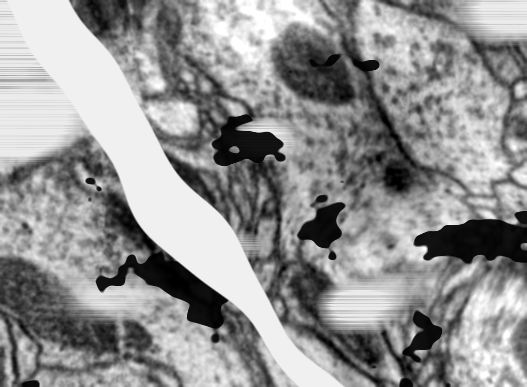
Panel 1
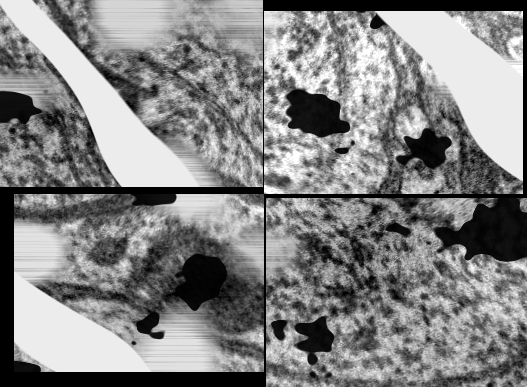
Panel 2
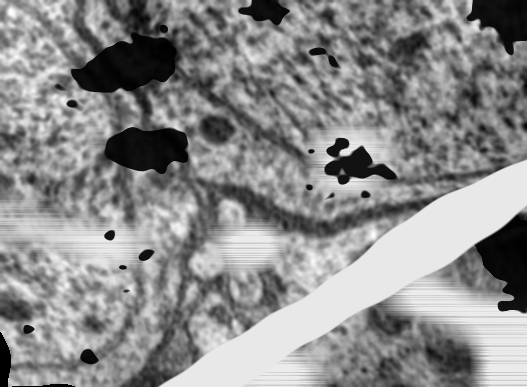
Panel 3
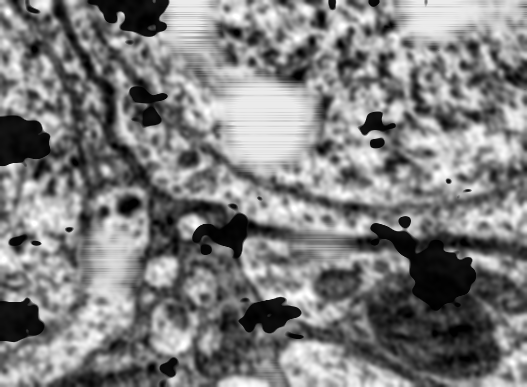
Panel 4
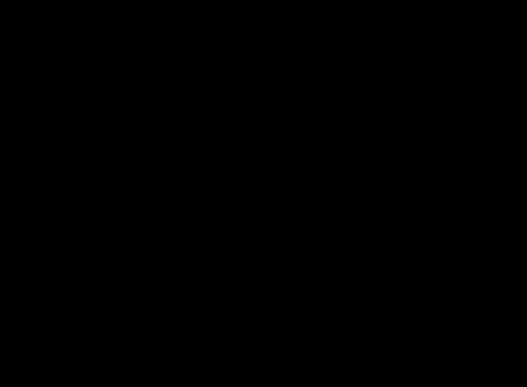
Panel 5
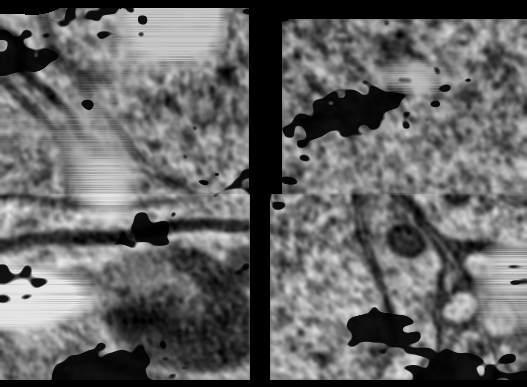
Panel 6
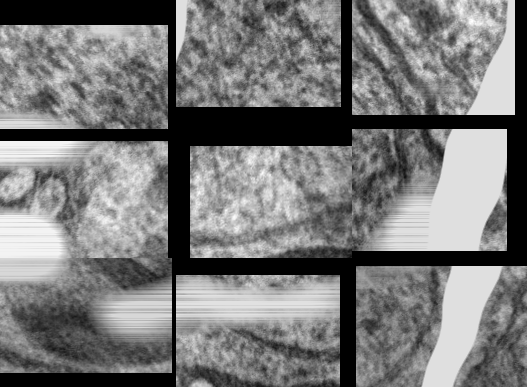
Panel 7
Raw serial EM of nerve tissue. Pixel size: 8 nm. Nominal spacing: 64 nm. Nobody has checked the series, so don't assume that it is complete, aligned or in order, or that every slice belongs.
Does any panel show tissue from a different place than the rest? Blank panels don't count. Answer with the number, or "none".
1

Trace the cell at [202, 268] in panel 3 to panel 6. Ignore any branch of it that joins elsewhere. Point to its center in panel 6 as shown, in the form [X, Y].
[461, 307]

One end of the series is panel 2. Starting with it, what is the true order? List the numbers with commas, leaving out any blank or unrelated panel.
2, 4, 6, 7, 3

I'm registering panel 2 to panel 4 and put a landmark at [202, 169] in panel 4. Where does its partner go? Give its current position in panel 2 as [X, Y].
[228, 144]

